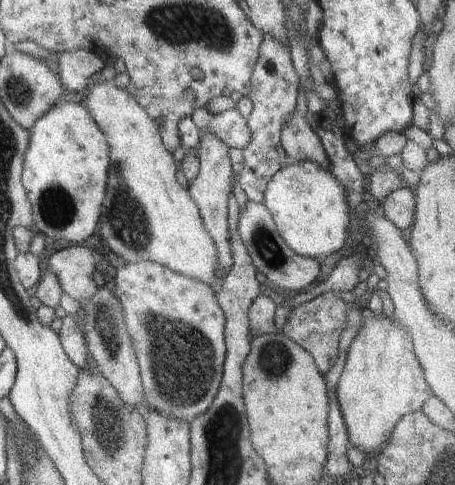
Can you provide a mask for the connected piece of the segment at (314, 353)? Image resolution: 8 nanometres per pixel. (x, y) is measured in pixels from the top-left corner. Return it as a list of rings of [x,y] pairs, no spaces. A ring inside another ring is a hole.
[[[335,291],[324,292],[321,296],[293,308],[286,320],[282,333],[306,350],[314,358],[318,371],[322,374],[329,372],[335,364],[339,349],[339,337],[346,327],[346,302]]]

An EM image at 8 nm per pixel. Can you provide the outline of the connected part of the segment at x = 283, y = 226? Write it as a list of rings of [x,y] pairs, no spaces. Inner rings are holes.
[[[309,161],[295,162],[274,174],[268,182],[263,206],[266,206],[270,212],[280,237],[296,255],[321,261],[331,254],[336,254],[339,250],[347,250],[343,249],[348,244],[347,227],[349,224],[344,190],[330,172],[320,169],[316,164]]]

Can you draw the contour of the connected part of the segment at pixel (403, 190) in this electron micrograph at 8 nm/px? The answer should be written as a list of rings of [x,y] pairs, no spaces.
[[[406,184],[391,191],[382,201],[385,218],[398,229],[406,230],[416,218],[416,194],[413,188]]]

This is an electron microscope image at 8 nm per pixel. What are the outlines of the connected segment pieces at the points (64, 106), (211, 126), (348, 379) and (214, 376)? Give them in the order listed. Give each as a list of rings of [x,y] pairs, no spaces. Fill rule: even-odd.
[[[61,100],[29,132],[21,182],[31,205],[33,223],[52,239],[85,244],[95,232],[106,199],[109,147],[107,137],[82,102]]]
[[[206,107],[198,108],[191,117],[201,133],[214,134],[228,148],[245,148],[250,143],[246,118],[235,108],[213,114]]]
[[[373,312],[358,330],[347,354],[344,372],[335,389],[349,442],[366,455],[376,455],[389,440],[399,420],[420,411],[433,393],[416,359],[412,336],[394,314],[388,317]]]
[[[141,261],[127,263],[117,268],[113,294],[120,304],[124,323],[135,349],[141,371],[144,408],[152,407],[166,417],[181,419],[190,423],[212,405],[218,393],[227,347],[225,344],[225,317],[217,304],[217,296],[211,286],[200,280],[184,277],[169,267]]]

